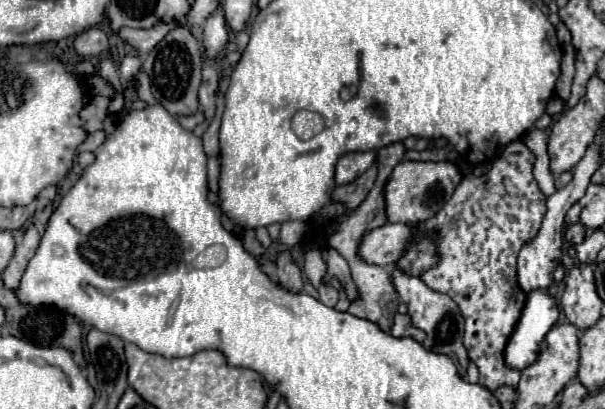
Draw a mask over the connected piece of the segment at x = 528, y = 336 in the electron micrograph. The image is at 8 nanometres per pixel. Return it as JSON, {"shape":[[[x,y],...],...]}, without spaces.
{"shape":[[[531,291],[527,295],[521,319],[505,347],[505,363],[513,369],[525,369],[537,359],[539,345],[547,331],[555,325],[559,309],[555,297],[545,291]]]}

